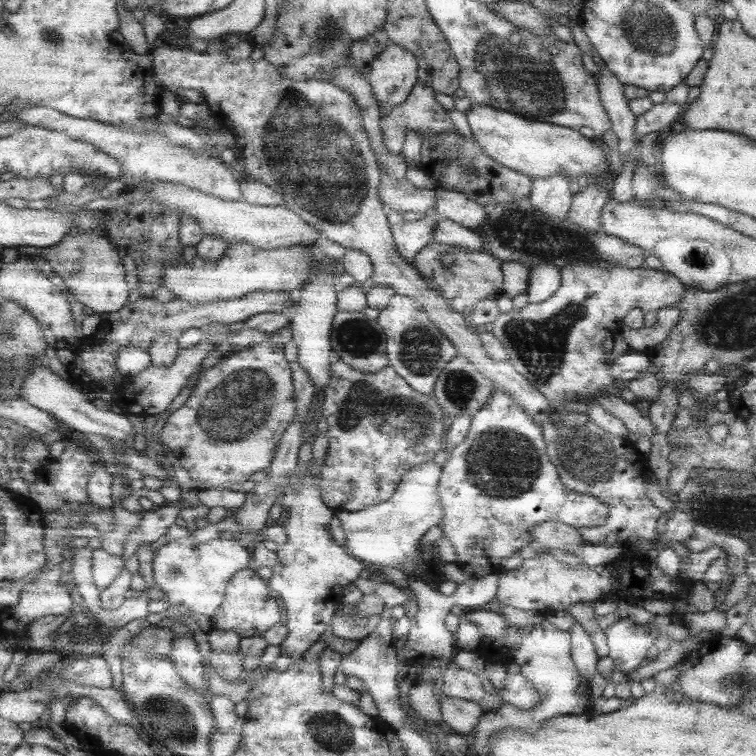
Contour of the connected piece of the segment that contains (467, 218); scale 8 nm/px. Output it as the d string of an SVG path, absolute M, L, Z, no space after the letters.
M438 189L435 193L435 211L439 218L457 222L477 231L486 222L488 213L484 207L470 200L464 192Z

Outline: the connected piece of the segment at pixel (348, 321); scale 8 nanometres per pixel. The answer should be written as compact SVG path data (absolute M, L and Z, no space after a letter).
M362 311L336 313L334 329L331 331L331 344L338 357L360 372L376 373L389 365L384 331L376 320L369 320Z

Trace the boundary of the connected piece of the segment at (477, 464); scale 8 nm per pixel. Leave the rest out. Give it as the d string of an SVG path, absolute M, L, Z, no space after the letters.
M495 388L490 400L471 416L465 439L448 452L438 482L444 511L439 527L456 551L454 563L468 579L498 572L504 558L533 545L528 531L538 524L555 521L591 534L606 522L608 508L595 497L568 491L546 450L542 428L509 394Z

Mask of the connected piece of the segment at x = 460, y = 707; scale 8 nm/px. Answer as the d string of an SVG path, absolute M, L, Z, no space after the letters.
M441 692L441 713L443 726L448 726L451 732L469 734L476 728L484 710L480 705L457 698L448 698Z

